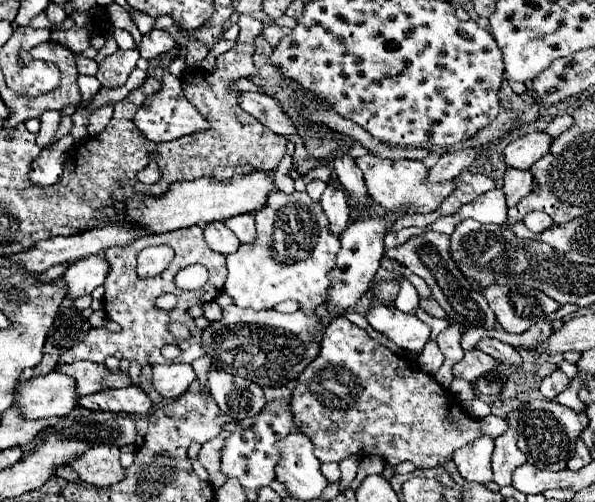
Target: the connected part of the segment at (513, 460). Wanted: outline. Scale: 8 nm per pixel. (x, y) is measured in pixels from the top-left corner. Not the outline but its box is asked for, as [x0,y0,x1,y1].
[493,411,525,485]

